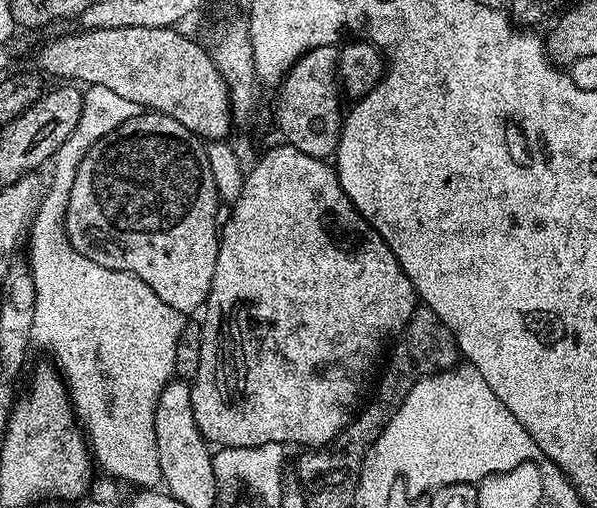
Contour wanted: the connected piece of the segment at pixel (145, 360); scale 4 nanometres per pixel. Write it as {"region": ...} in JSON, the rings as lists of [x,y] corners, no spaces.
{"region":[[[90,85],[83,90],[83,95],[82,116],[78,119],[78,127],[74,127],[74,131],[70,131],[70,139],[66,139],[66,143],[62,143],[62,147],[58,147],[56,156],[50,162],[51,169],[53,168],[52,182],[50,180],[47,182],[43,203],[40,204],[40,210],[36,213],[36,218],[32,220],[30,230],[30,245],[32,241],[30,272],[34,279],[34,287],[36,288],[36,306],[34,307],[34,327],[31,328],[31,337],[36,347],[39,346],[46,351],[51,350],[58,361],[59,364],[57,363],[57,366],[62,372],[69,388],[69,397],[72,400],[77,420],[80,421],[87,435],[89,446],[94,452],[97,464],[99,466],[101,464],[106,472],[116,475],[124,481],[136,484],[137,488],[157,488],[163,482],[163,477],[161,475],[161,459],[158,455],[157,435],[154,432],[154,411],[157,409],[157,401],[162,390],[164,390],[175,374],[178,337],[184,329],[186,317],[185,314],[174,311],[174,307],[166,307],[166,303],[162,303],[162,299],[158,299],[158,295],[154,295],[154,291],[150,291],[150,287],[146,287],[146,283],[142,283],[142,279],[138,279],[133,273],[123,273],[117,269],[102,267],[98,263],[91,261],[84,253],[79,253],[68,241],[68,232],[64,230],[64,213],[68,209],[70,190],[74,187],[74,179],[82,159],[90,151],[90,147],[94,147],[94,143],[98,143],[103,137],[110,135],[118,127],[122,127],[122,123],[134,119],[142,111],[142,107],[138,103],[124,98],[123,95],[118,95],[115,91],[110,91],[110,87]]]}

